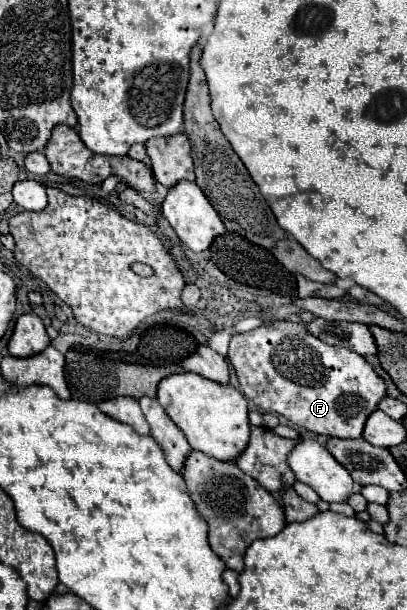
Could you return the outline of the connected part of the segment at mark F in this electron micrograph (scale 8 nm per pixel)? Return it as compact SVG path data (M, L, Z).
M272 320L270 326L264 324L252 332L232 336L228 360L236 370L240 390L262 412L276 412L290 420L294 426L314 434L326 434L334 438L360 438L364 422L378 408L378 402L386 396L386 382L374 372L364 356L322 342L320 338L312 336L302 322Z

